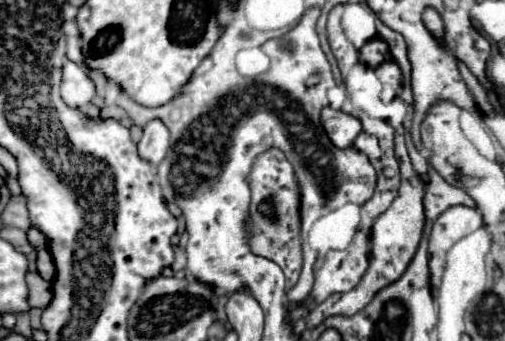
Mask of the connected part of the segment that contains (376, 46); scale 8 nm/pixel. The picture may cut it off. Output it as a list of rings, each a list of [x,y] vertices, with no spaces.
[[[370,39],[362,49],[360,49],[360,61],[366,63],[368,67],[378,67],[388,53],[388,45],[382,39]]]

